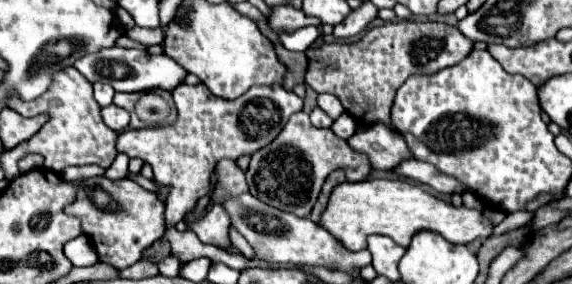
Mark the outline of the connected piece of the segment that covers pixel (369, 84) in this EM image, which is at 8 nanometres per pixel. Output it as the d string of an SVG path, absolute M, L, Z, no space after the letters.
M405 20L405 22L389 22L389 24L385 24L385 26L379 26L379 28L369 30L359 42L353 42L353 44L337 44L337 42L335 42L335 44L323 44L323 46L321 46L319 50L315 50L315 52L307 52L309 68L307 68L305 80L307 80L307 86L311 86L315 92L329 92L329 94L335 94L335 96L341 100L343 108L345 108L351 116L357 118L357 122L361 122L361 124L385 122L385 124L391 126L391 122L389 122L389 110L391 110L391 106L393 106L393 98L395 98L395 92L399 90L399 86L401 86L409 76L413 76L413 74L433 74L433 72L437 72L437 70L441 70L441 68L455 66L457 62L461 62L461 60L471 52L471 46L473 46L473 42L467 40L467 36L463 36L455 26L449 26L449 24L443 24L443 22L409 22L409 20Z

